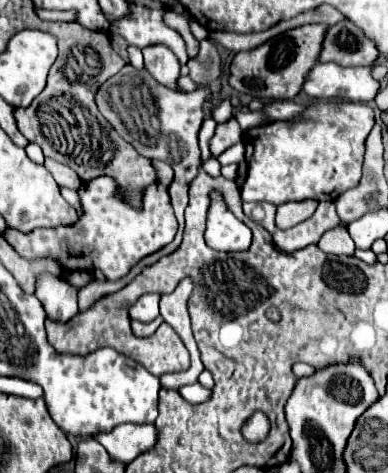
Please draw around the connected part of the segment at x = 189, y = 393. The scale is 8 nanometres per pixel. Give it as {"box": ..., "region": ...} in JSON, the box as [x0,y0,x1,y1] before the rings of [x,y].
{"box":[179,384,211,404],"region":[[[189,384],[189,386],[181,386],[179,394],[189,402],[189,404],[201,404],[205,400],[211,398],[211,390],[203,388],[201,384]]]}

